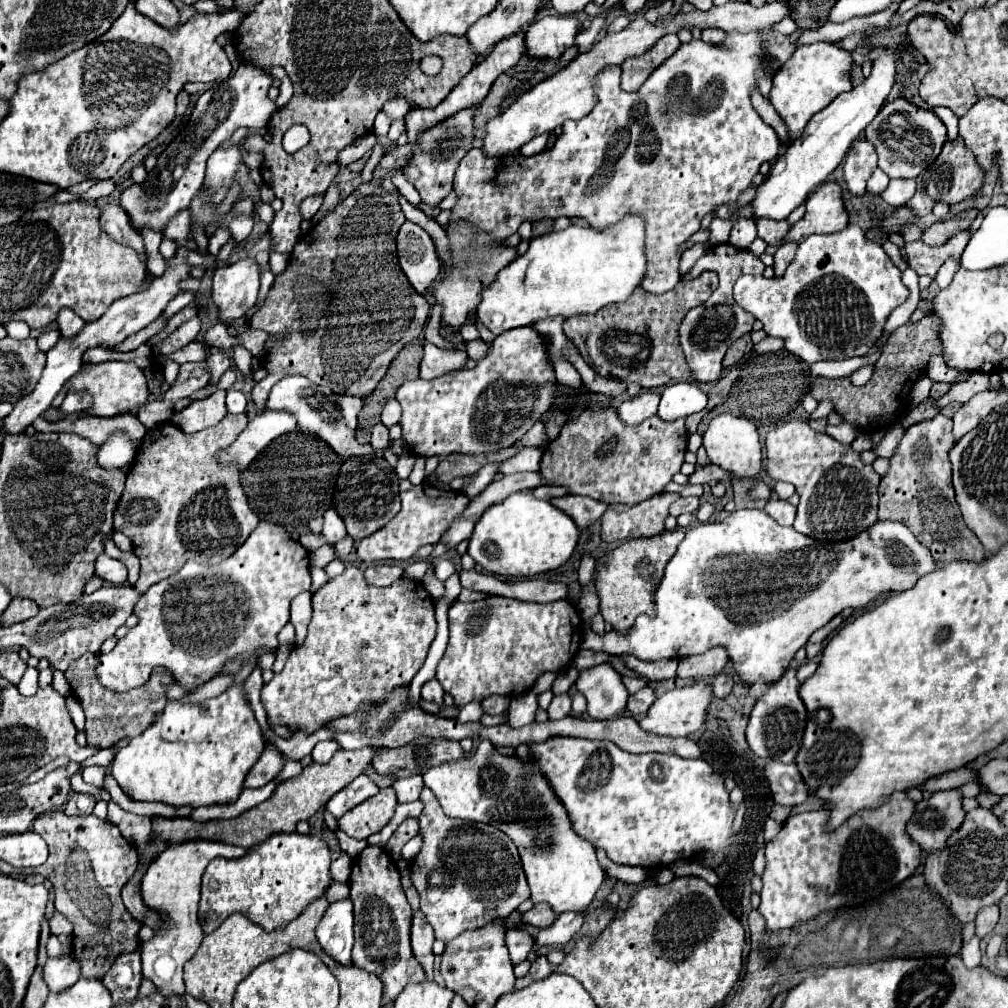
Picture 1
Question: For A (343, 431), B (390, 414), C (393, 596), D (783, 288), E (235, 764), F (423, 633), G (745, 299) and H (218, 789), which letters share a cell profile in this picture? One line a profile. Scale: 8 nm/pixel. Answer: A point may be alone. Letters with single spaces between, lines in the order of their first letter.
A
B
C F
D G
E H

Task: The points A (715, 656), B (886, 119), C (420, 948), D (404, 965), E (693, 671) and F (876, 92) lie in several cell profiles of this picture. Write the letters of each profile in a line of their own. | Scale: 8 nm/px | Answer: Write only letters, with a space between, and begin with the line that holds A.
A E
B
C
D
F

